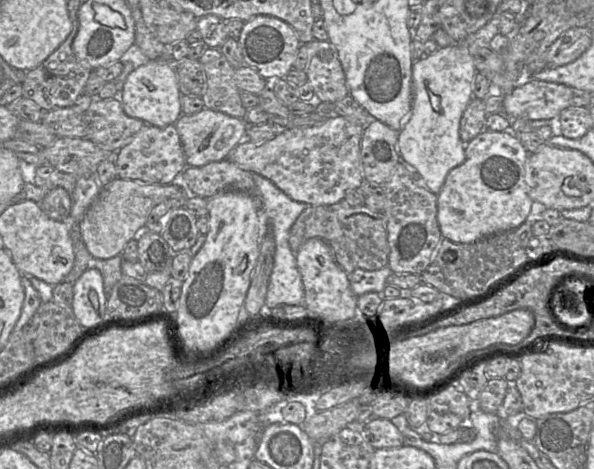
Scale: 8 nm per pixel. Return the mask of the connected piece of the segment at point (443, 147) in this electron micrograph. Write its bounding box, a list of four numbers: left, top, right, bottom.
[398,43,478,195]

